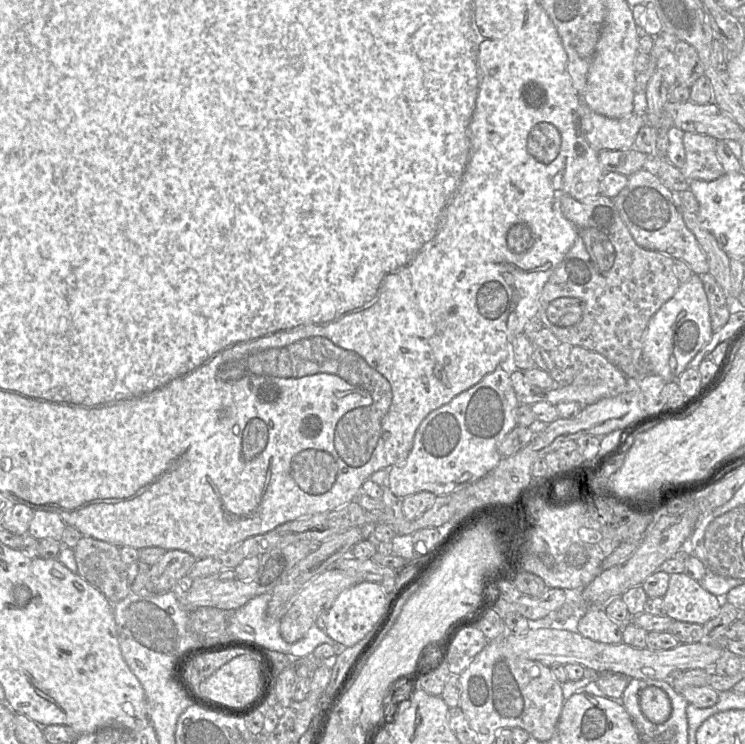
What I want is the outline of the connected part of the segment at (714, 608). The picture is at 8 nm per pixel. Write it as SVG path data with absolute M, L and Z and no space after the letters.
M684 572L670 575L668 590L663 596L663 600L667 610L666 615L670 618L701 625L718 616L722 605L727 602L726 596L715 596L706 590L700 582Z

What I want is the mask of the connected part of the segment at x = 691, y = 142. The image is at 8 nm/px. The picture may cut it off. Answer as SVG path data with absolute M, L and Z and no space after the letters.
M684 133L686 159L680 171L685 178L690 181L713 181L725 173L716 154L717 141L708 135Z

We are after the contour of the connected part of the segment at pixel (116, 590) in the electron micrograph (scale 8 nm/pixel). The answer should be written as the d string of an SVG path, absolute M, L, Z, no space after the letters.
M83 536L73 548L77 573L102 592L112 604L118 603L131 593L128 586L128 565L122 560L119 549L111 543L89 536Z

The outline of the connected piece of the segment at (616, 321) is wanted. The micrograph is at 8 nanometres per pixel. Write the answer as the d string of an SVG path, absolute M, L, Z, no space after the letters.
M569 195L561 198L561 208L564 216L574 224L577 237L566 253L562 261L556 266L549 279L545 283L539 300L538 316L543 325L549 328L552 333L562 343L568 343L572 346L582 346L590 351L595 351L606 357L612 364L619 368L626 377L637 377L637 364L642 357L642 335L647 326L650 317L676 292L679 287L679 280L674 270L674 259L658 251L652 251L640 247L633 239L627 226L621 219L617 208L611 198L603 195L587 197L582 200L576 200Z

